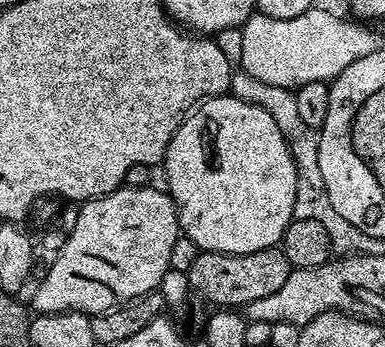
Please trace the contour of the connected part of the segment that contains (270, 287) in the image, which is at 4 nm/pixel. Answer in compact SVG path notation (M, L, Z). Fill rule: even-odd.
M278 246L261 249L257 253L230 255L220 251L200 251L193 269L185 272L190 290L200 291L209 302L219 309L243 309L248 303L269 297L285 285L285 277L292 271L291 262Z

